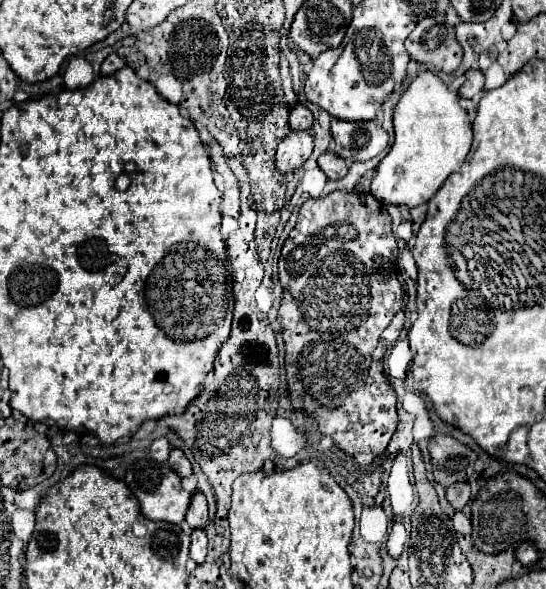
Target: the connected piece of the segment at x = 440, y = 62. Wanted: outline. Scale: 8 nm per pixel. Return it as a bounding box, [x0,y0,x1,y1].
[405,17,463,73]

